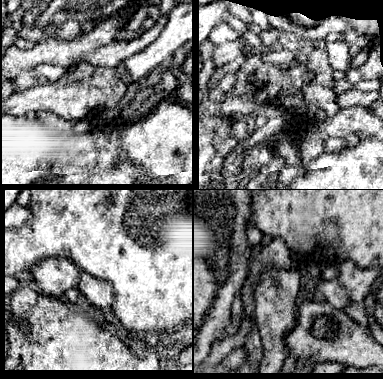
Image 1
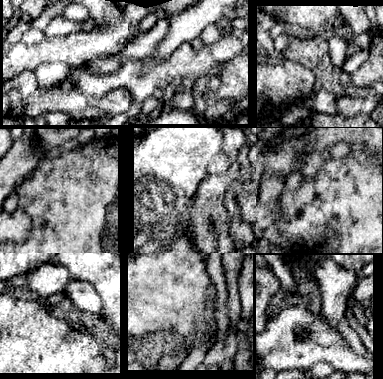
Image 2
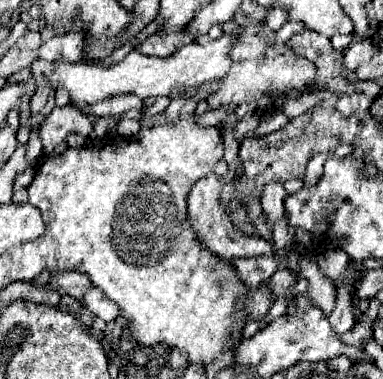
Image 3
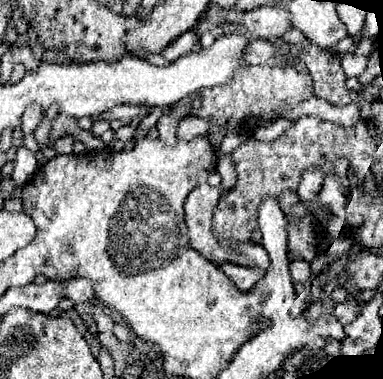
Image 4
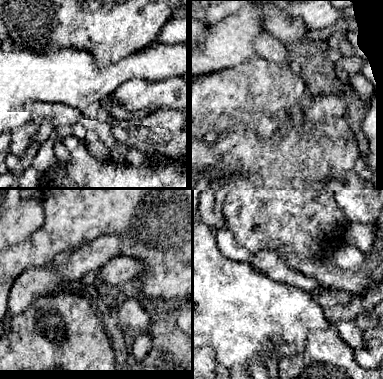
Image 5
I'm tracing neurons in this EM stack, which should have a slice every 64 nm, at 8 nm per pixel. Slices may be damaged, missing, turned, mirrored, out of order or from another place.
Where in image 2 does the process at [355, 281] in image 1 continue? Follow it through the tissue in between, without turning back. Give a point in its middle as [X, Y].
[336, 284]

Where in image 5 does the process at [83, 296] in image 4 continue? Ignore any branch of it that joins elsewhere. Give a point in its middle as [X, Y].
[122, 270]

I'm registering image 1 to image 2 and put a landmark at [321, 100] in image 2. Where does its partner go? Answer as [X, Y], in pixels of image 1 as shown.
[319, 95]

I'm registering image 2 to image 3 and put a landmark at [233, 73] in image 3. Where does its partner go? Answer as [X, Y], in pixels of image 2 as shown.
[225, 71]

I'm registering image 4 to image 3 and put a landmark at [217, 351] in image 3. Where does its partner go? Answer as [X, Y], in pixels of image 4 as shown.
[211, 360]

